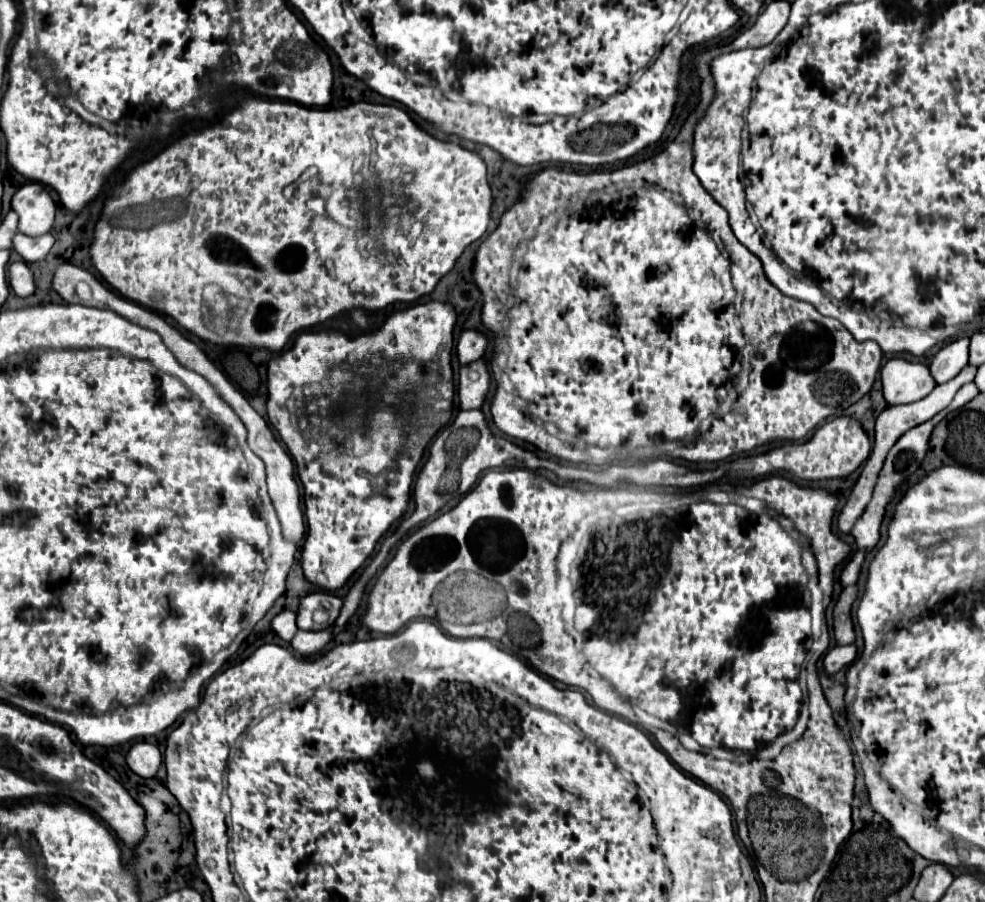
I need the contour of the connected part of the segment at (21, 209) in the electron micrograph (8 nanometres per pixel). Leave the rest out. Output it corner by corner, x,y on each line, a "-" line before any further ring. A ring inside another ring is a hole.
31,182
17,190
11,208
19,214
19,230
27,236
49,234
55,222
57,204
43,184

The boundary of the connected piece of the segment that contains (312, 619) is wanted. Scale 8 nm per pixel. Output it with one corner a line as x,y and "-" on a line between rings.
313,592
299,604
297,626
301,630
325,630
335,624
341,614
343,600
329,592

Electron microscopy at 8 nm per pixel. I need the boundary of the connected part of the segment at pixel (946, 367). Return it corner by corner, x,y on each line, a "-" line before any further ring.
957,338
937,352
931,362
931,374
939,384
955,378
969,364
969,342
969,338

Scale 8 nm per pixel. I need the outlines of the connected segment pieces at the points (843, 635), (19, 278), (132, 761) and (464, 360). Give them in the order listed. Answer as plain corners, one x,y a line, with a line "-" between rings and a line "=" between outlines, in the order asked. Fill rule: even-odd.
845,586
835,610
833,610
833,630
835,630
835,640
837,644
853,644
855,642
855,632
853,632
853,622
851,622
851,606
857,598
857,586
=
19,260
19,262
13,262
9,266
9,284
13,288
13,292
21,298
27,298
35,292
35,282
33,282
33,272
29,270
29,266
=
137,742
127,752
127,766
141,778
153,778
161,766
161,752
149,742
=
465,330
457,342
457,356
461,364
469,364
477,358
481,358
487,350
489,338
481,334
479,330

